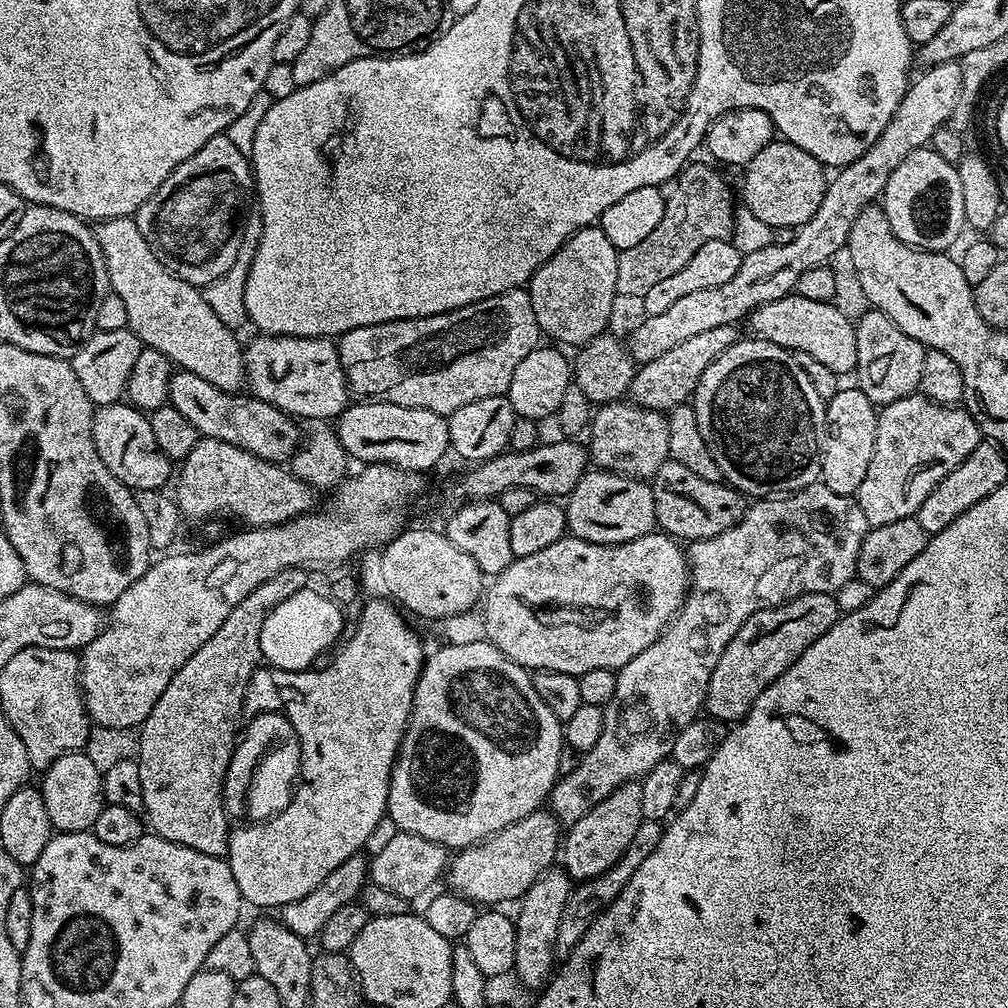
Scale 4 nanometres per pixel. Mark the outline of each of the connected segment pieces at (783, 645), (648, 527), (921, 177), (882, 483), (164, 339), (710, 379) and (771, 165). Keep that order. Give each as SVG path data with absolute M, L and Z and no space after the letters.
M803 592L773 608L763 608L754 613L742 626L738 634L730 638L730 646L722 650L714 674L710 674L710 686L704 695L703 711L713 720L739 722L754 706L758 694L770 686L803 654L806 646L818 642L830 626L840 619L836 597L830 592Z
M585 471L578 486L574 486L572 493L566 497L566 511L568 513L568 532L580 540L595 544L625 544L634 538L644 536L657 527L651 483L619 476L617 472Z
M925 146L906 154L902 162L898 162L898 170L890 174L890 182L886 182L882 207L894 234L902 242L912 248L920 248L923 252L947 253L948 247L966 232L964 211L962 210L962 182L958 178L956 164L951 164L942 158L930 146Z
M913 394L906 398L898 398L898 402L890 402L879 409L876 418L876 437L874 438L874 458L870 458L870 466L866 470L866 478L862 478L862 486L858 486L855 497L866 514L869 528L886 526L886 522L898 522L902 518L916 515L916 511L926 502L926 494L954 470L954 466L962 466L966 458L970 458L970 450L982 442L979 426L963 406L939 404L922 394Z
M122 214L118 218L99 221L94 231L106 262L108 287L114 294L118 294L118 298L122 298L123 304L126 305L128 327L138 337L141 345L166 354L166 358L172 361L177 369L198 374L198 378L206 378L206 382L210 382L210 386L218 386L218 390L239 393L246 384L245 349L242 347L242 341L236 337L239 335L226 327L214 315L214 310L210 310L210 306L206 306L203 291L197 285L187 284L182 278L168 271L168 267L156 257L154 250L150 250L146 238L142 238L142 230L138 230L135 219Z
M741 338L737 340L734 346L730 346L722 354L718 354L718 358L714 358L714 362L710 362L710 366L706 366L696 391L692 394L690 403L698 418L698 430L702 430L702 438L706 438L706 446L710 450L714 462L718 462L724 480L731 484L737 492L743 492L745 497L772 498L777 494L797 492L819 481L822 454L824 453L824 430L826 427L824 410L826 402L822 398L818 398L818 393L814 391L814 385L811 384L810 378L806 378L806 370L802 370L802 366L798 366L798 362L794 362L792 353L788 349L769 340L759 338Z
M782 138L768 143L745 165L740 186L742 204L771 228L804 225L817 213L825 196L828 176L822 164L806 150Z

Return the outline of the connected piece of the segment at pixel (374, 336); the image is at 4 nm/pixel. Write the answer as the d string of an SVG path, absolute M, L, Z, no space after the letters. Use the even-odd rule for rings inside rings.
M521 286L497 296L482 298L470 306L462 306L458 310L450 310L426 318L391 320L374 326L358 326L358 330L350 330L339 337L338 347L342 370L347 380L347 389L353 397L363 398L365 401L381 400L394 406L410 406L418 410L434 410L434 414L447 418L452 415L454 410L458 410L458 406L466 406L469 402L478 402L478 398L505 395L510 386L510 378L514 378L514 370L518 370L518 362L522 362L522 358L526 358L526 354L533 352L541 340L542 333L538 326L538 318L534 318L534 306L530 302L530 294L527 287Z

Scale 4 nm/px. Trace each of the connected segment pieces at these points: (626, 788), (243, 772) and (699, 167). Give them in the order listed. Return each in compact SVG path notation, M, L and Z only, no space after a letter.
M629 782L618 786L590 814L578 818L566 832L562 840L562 867L573 881L589 880L614 866L618 858L630 846L638 826L645 820L642 814L642 790L639 783Z
M259 712L257 716L247 721L246 727L239 733L236 749L232 752L230 766L224 775L224 807L227 815L245 816L245 821L256 822L261 818L273 815L272 799L280 792L280 775L283 772L293 771L294 766L300 762L300 743L294 726L283 712Z
M689 162L676 175L678 186L670 199L664 202L662 222L638 246L630 246L630 250L618 252L617 293L621 297L636 296L642 298L650 286L662 282L662 278L670 278L670 274L678 274L706 242L726 240L731 237L732 227L736 221L734 203L729 181L725 179L711 163L696 164Z

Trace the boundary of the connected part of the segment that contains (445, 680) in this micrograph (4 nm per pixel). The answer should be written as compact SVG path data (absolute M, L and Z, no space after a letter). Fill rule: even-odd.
M487 639L468 640L465 644L448 644L440 648L436 653L429 655L424 662L424 668L414 690L414 702L412 703L412 719L406 731L404 741L400 744L400 750L396 754L396 761L390 774L390 790L388 791L388 810L386 813L389 821L396 823L395 827L401 832L418 834L430 842L438 842L449 850L469 848L472 844L479 844L488 836L498 834L498 830L506 830L514 822L526 818L530 814L541 811L540 804L552 795L552 787L556 785L560 776L558 770L558 754L562 754L565 748L564 725L562 721L538 698L538 690L534 690L529 669L518 666L502 650L489 644Z

